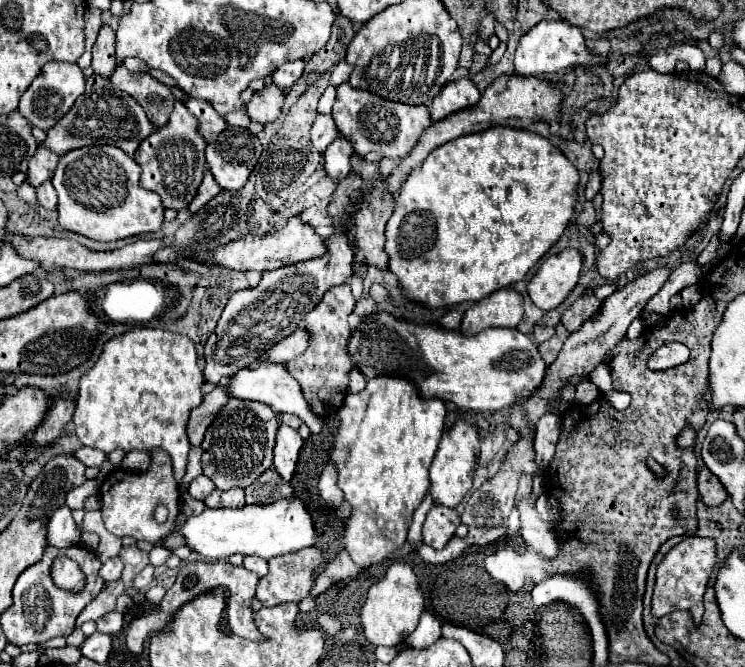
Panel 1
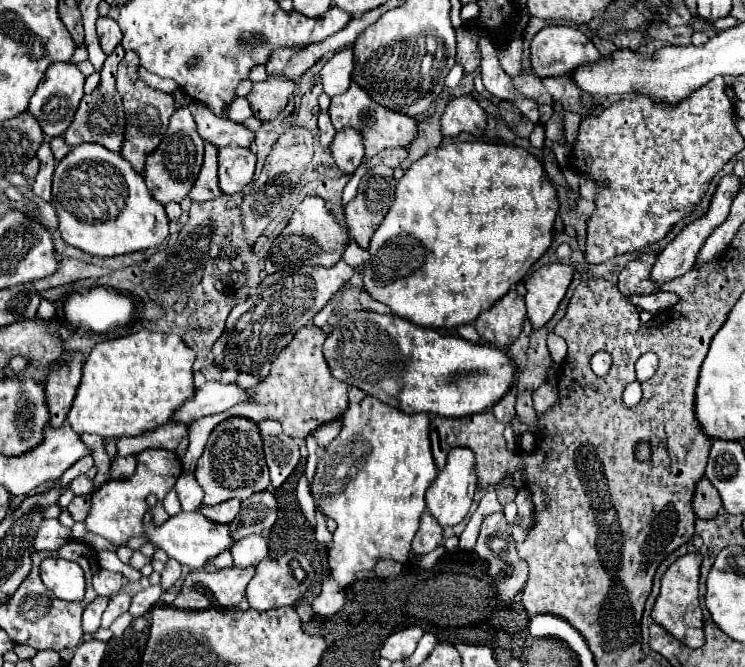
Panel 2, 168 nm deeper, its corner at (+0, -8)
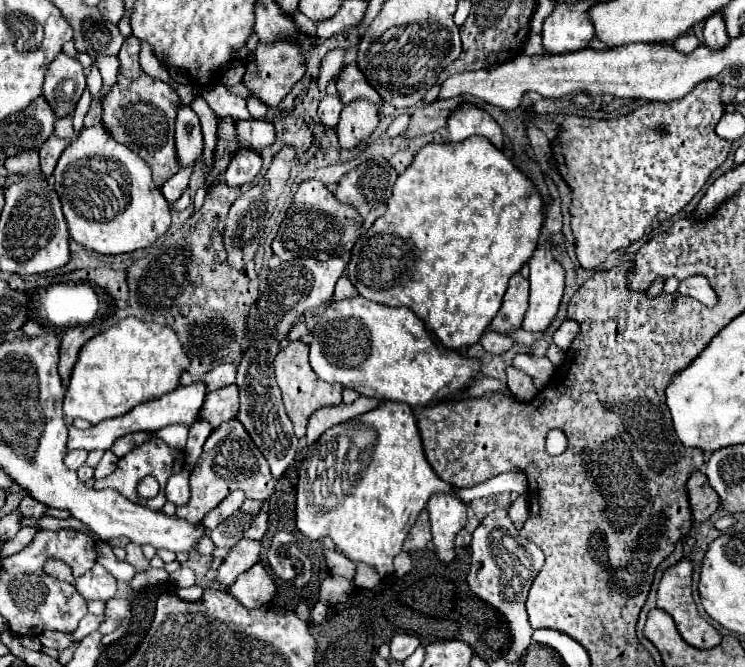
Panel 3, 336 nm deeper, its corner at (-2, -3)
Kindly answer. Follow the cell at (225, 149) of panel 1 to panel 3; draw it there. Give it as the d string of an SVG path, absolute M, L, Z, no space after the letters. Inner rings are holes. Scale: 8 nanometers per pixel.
M239 149L235 155L231 155L231 161L227 169L223 171L223 179L227 185L237 187L243 183L251 183L261 169L261 157L257 151L251 149Z

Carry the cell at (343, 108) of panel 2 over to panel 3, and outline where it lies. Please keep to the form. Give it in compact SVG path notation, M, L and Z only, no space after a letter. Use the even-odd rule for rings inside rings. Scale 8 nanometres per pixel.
M355 61L347 63L343 73L339 75L337 95L343 105L349 105L353 99L367 99L367 101L375 103L377 107L383 105L383 99L379 97L379 93L375 93L375 89L371 85L367 85L367 79L363 77L363 73L359 71Z

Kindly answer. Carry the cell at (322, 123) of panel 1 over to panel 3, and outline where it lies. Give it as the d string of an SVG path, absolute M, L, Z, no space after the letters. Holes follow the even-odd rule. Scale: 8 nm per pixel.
M325 95L319 103L319 109L317 109L321 125L327 129L333 129L339 123L341 111L343 111L343 103L339 101L339 97L337 95Z

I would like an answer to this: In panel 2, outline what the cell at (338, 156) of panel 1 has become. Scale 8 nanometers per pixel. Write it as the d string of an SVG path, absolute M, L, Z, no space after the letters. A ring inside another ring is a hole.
M343 128L335 134L331 142L331 152L335 158L335 164L345 172L353 174L355 168L361 164L365 152L363 152L363 140L359 130L355 128Z

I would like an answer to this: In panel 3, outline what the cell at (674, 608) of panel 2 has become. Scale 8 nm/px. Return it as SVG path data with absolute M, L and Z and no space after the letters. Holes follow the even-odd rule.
M681 559L679 563L675 563L673 567L669 567L663 577L661 577L661 583L659 583L659 591L657 591L657 607L663 609L665 613L669 613L681 633L681 637L693 645L693 647L699 647L699 649L711 649L715 645L721 643L721 633L711 625L707 623L699 611L697 611L697 605L693 601L693 589L691 589L691 583L693 583L693 563L689 559Z

